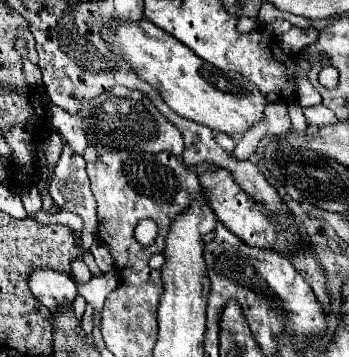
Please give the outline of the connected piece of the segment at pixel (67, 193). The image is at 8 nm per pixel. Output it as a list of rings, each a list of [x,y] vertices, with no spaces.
[[[71,146],[63,148],[61,160],[53,170],[49,194],[63,210],[71,210],[83,218],[85,228],[81,234],[81,242],[83,250],[89,252],[93,236],[97,234],[97,202],[89,188],[85,160],[77,156]]]

